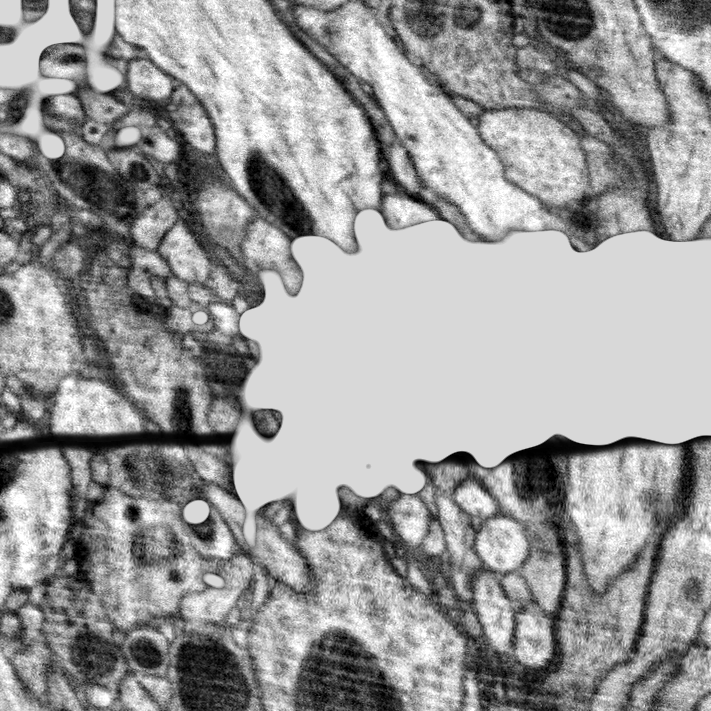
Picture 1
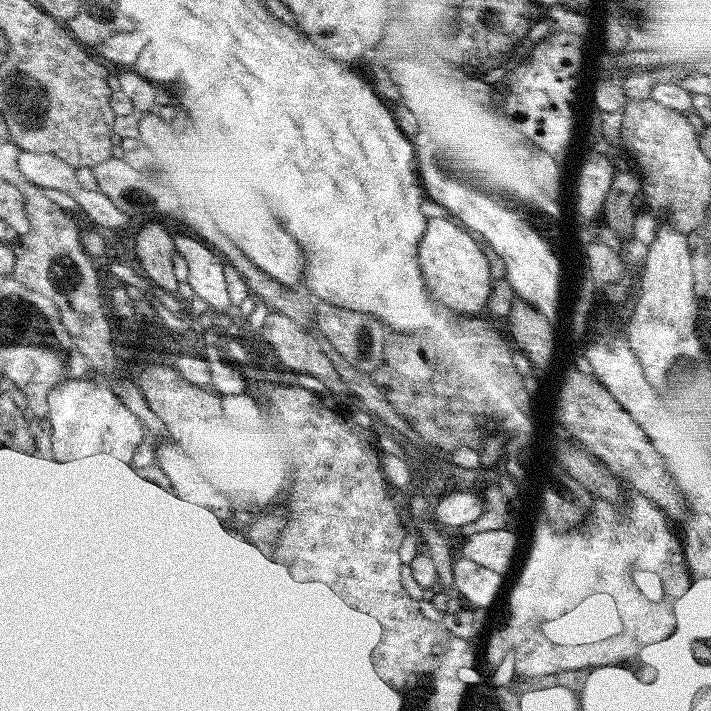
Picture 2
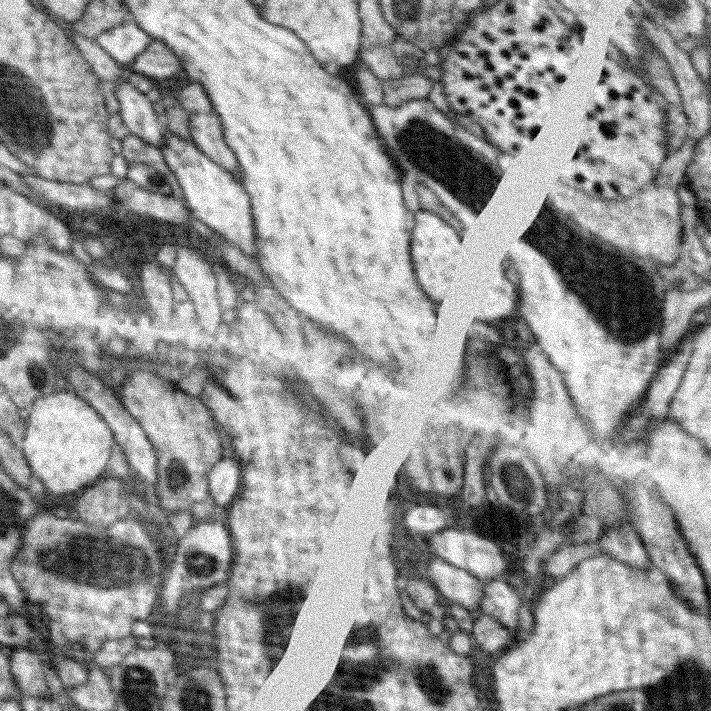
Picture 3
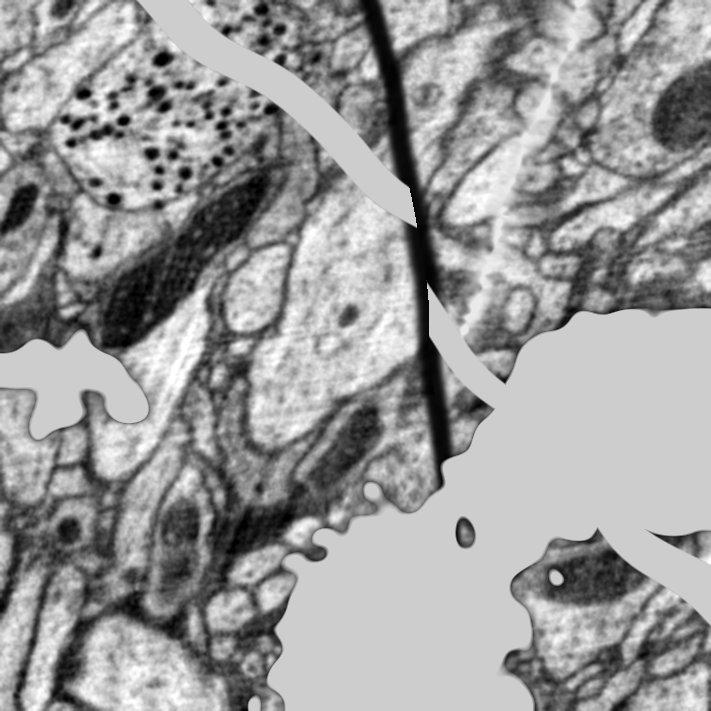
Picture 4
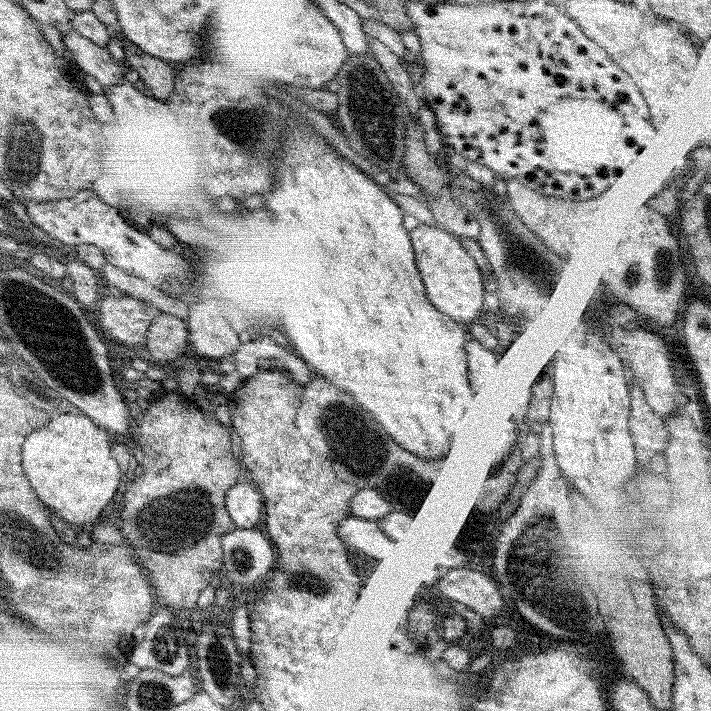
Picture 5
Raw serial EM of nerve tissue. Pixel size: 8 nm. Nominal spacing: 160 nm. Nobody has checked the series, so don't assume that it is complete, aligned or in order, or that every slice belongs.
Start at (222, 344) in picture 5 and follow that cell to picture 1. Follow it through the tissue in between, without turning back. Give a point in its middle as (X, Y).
(178, 247)

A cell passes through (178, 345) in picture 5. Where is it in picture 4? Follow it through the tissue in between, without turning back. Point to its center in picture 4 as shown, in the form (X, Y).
(517, 316)

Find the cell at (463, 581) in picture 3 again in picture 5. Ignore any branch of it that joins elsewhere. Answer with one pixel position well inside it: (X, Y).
(365, 535)

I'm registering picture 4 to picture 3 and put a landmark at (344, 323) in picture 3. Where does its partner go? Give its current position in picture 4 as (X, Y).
(370, 343)

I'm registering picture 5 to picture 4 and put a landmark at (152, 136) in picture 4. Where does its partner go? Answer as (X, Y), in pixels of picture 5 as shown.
(545, 112)

